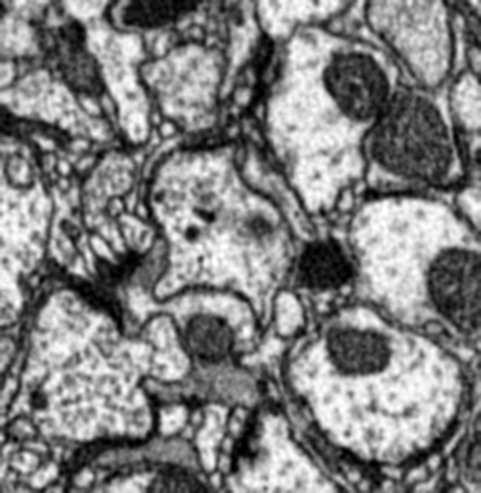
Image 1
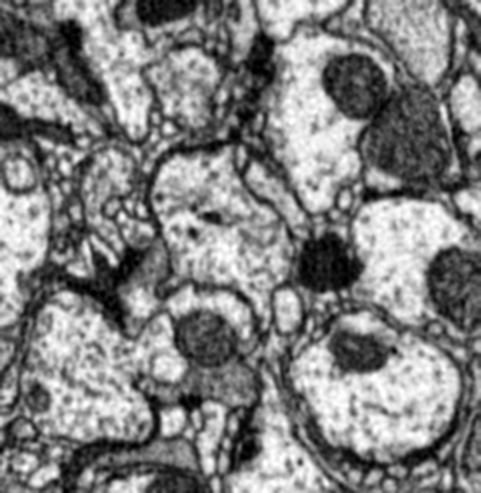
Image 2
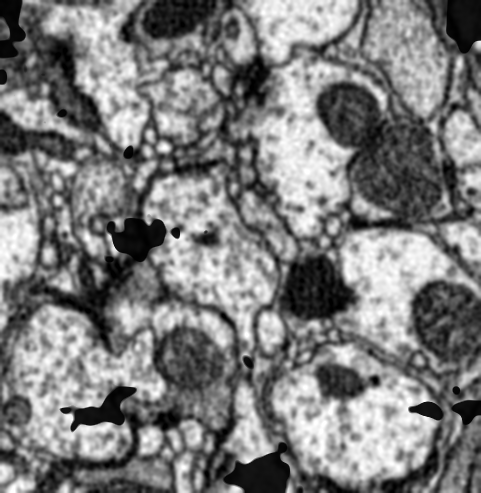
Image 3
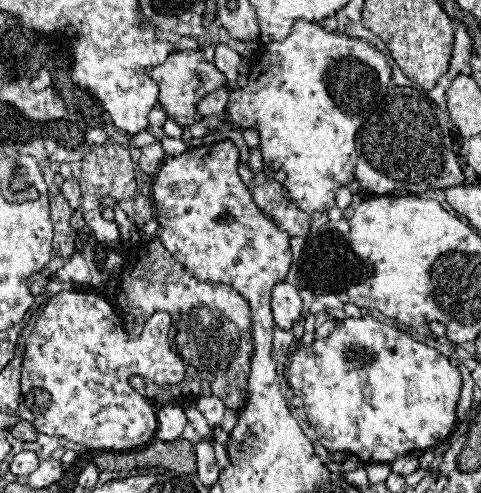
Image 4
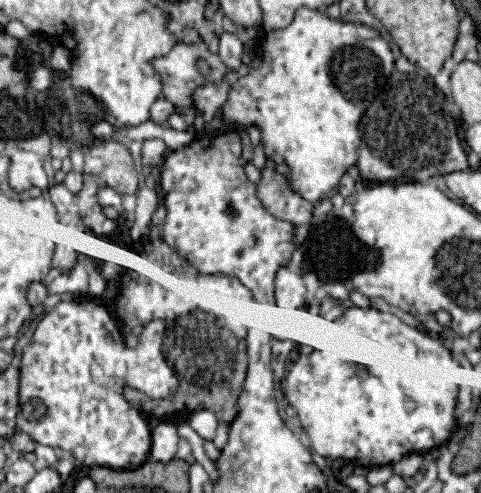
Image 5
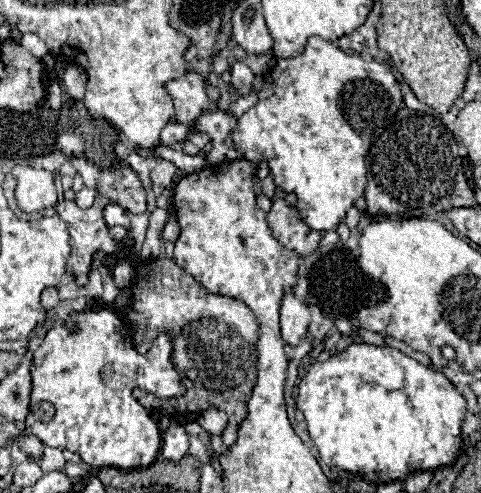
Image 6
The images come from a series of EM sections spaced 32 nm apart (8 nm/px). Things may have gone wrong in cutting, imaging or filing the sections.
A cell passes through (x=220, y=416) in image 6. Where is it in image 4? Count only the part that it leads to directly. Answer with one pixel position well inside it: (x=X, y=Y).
(x=212, y=408)

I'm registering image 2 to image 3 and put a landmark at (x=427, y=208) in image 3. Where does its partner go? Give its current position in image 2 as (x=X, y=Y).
(x=436, y=176)

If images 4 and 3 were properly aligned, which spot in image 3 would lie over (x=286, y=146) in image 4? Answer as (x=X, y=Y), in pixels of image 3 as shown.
(x=278, y=170)

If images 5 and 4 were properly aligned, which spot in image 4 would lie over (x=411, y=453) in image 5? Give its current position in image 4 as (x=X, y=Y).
(x=412, y=451)

